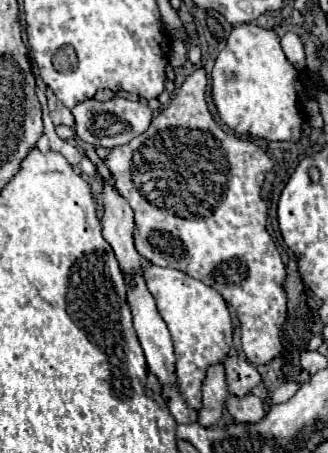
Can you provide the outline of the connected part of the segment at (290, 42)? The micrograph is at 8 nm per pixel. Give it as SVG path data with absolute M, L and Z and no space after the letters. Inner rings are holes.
M288 32L282 36L282 48L286 52L286 56L290 58L290 62L294 62L294 66L298 70L304 70L306 64L304 64L304 42L298 34L294 32Z

